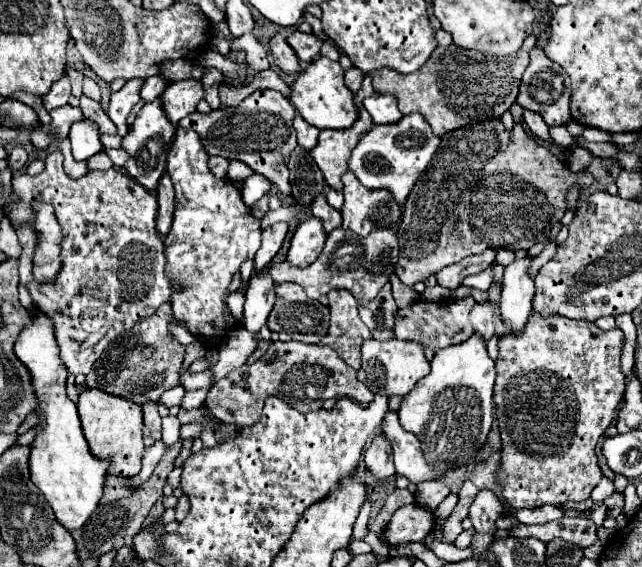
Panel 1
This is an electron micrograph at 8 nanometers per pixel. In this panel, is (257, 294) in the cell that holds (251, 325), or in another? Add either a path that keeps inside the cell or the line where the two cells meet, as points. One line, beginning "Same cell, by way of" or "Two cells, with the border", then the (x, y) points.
Same cell, by way of (257, 319)

